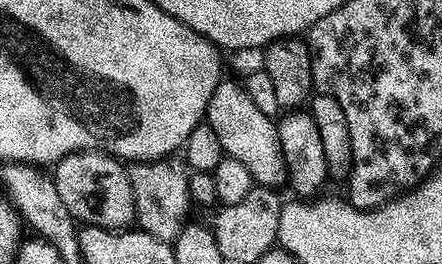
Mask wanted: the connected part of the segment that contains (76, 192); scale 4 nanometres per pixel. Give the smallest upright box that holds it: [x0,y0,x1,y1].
[51,152,137,230]

